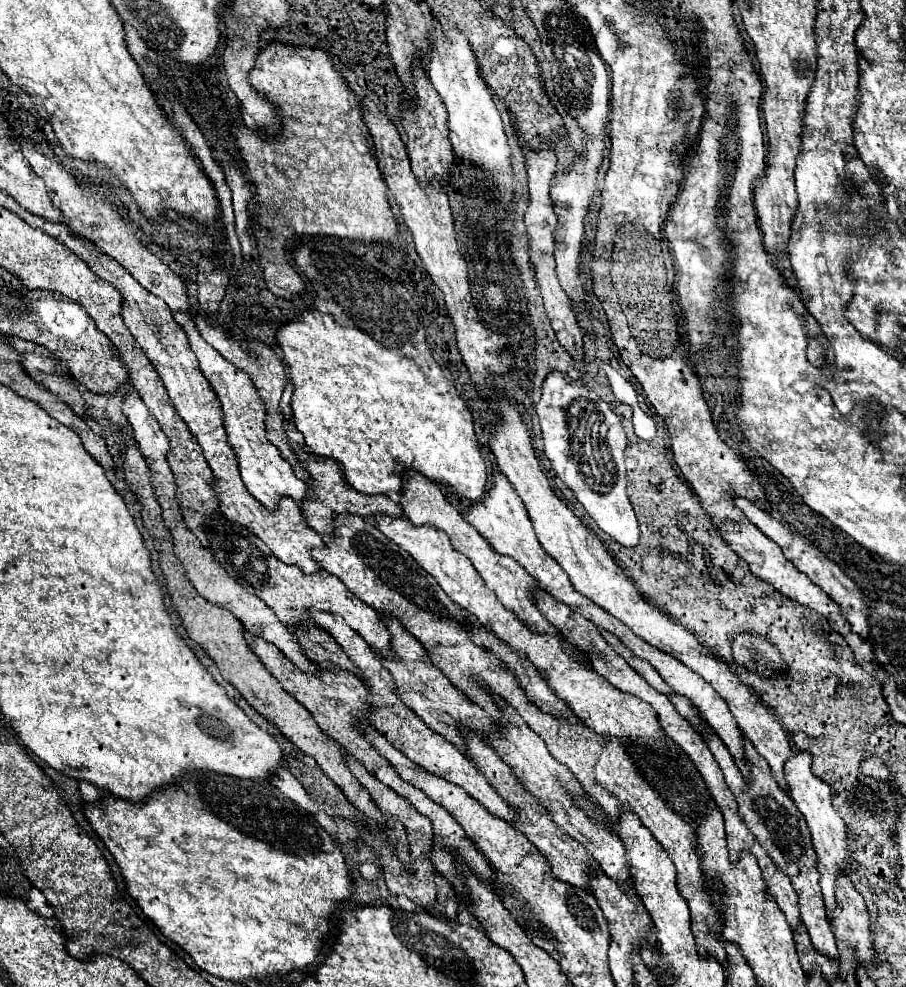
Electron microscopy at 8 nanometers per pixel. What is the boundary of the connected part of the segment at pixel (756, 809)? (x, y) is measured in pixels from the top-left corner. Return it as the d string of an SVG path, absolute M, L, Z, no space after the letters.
M706 725L700 733L702 733L708 749L712 751L714 759L718 761L720 769L724 771L726 783L728 783L730 791L734 793L736 801L738 801L738 813L742 815L742 819L748 825L750 833L768 851L768 855L778 865L778 869L784 871L790 877L792 887L794 887L794 891L798 895L798 901L800 901L800 915L804 917L804 925L810 933L812 945L818 951L822 951L824 955L828 955L832 961L838 961L836 939L832 935L832 929L830 929L830 923L828 923L828 917L826 917L822 891L820 891L820 885L818 885L820 873L816 869L816 857L814 857L814 849L812 849L812 841L810 841L810 833L808 833L804 817L800 817L800 811L796 809L796 805L788 797L788 793L778 787L778 783L774 781L774 777L770 773L768 763L764 761L764 757L760 757L756 753L754 745L746 737L744 737L744 759L750 763L750 779L744 779L744 775L740 773L740 769L734 763L734 757L728 751L728 747L712 731L712 727Z

